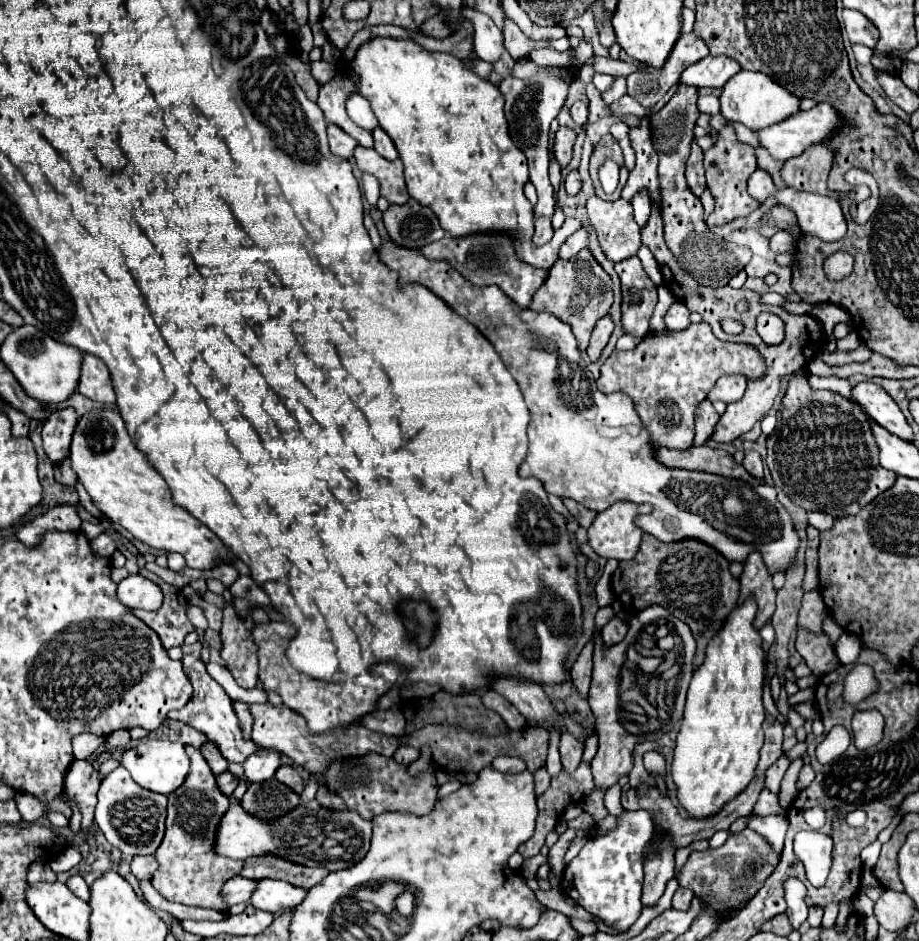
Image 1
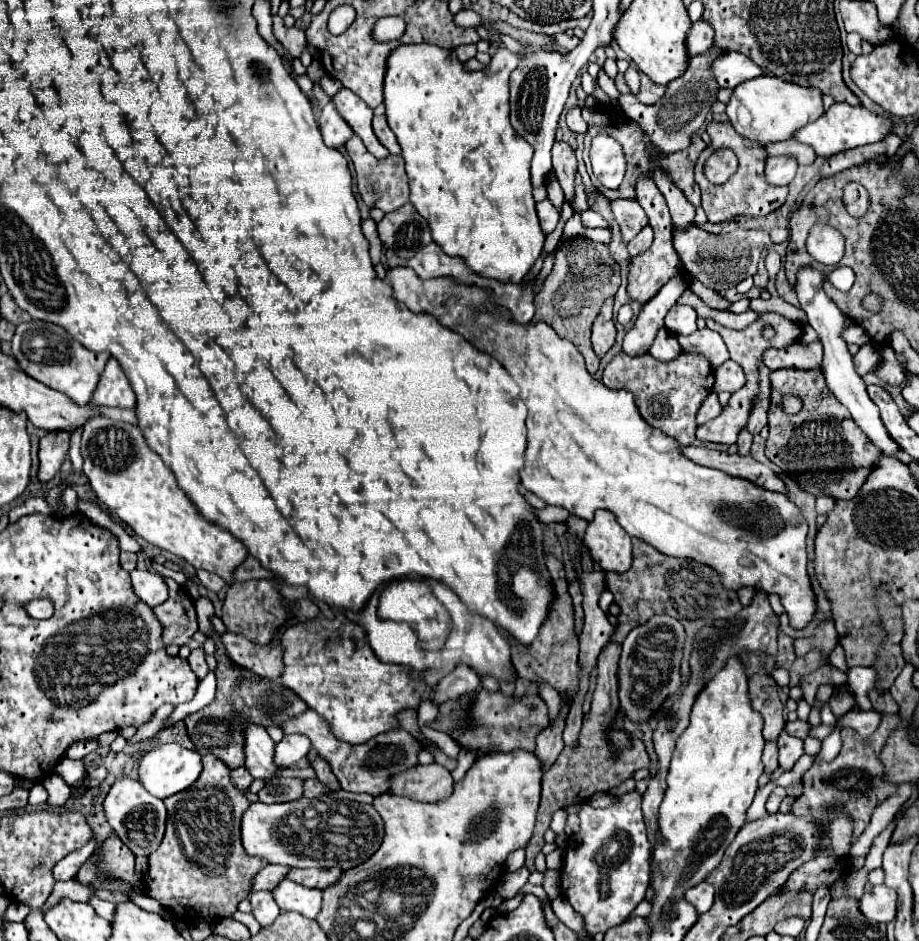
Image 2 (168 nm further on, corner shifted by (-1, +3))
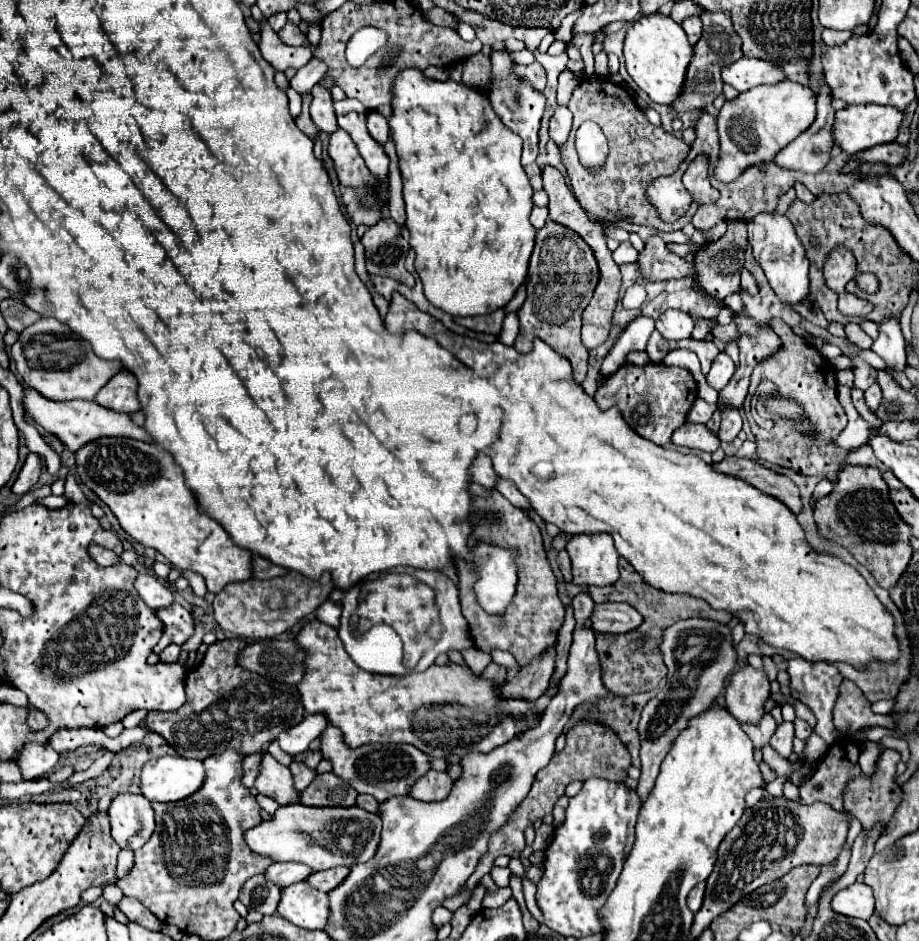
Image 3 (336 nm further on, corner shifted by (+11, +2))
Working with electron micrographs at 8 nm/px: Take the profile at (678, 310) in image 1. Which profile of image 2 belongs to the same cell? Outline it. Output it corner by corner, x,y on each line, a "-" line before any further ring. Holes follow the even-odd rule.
674,304
674,308
670,308
670,312
666,314
666,328
672,334
692,334
696,332
696,310
692,306
682,306
682,304

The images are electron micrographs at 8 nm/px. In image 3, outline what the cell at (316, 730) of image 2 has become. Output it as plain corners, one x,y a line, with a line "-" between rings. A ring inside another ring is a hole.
328,725
320,733
320,753
324,759
332,763
332,773
352,785
358,793
368,793
376,801
384,801
394,795
406,795
410,785
422,777
430,769
428,755
424,755
414,745
400,745
400,743
370,743
358,749
352,749
342,741
342,733
338,727

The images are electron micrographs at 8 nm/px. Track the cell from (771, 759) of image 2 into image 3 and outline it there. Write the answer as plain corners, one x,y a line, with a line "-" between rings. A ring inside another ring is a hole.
766,713
766,717
762,717
758,725
742,725
742,729
750,735
754,749
764,749
764,745
768,745
772,733
776,731
776,721
770,713

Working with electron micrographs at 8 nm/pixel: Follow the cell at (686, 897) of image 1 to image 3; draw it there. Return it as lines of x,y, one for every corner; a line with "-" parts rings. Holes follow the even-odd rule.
698,883
698,885
690,891
690,895
688,895
688,907
690,907
690,911
692,911
692,913
696,913
696,911
700,909
700,905
702,905
704,887
706,887
706,883

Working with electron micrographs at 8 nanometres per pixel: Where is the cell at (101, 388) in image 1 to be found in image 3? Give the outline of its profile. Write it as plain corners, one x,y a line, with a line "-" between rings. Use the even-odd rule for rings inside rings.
126,369
118,371
94,397
94,401
106,409
118,411
118,413
134,413
140,409
138,397
136,397
136,381
134,375

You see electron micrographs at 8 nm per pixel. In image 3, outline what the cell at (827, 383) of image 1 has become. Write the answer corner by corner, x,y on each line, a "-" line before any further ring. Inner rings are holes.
760,213
748,221
748,241
754,249
754,257
764,269
774,293
782,303
796,307
810,295
810,277
808,277
808,259
802,243
796,237
796,231
788,217
774,213

